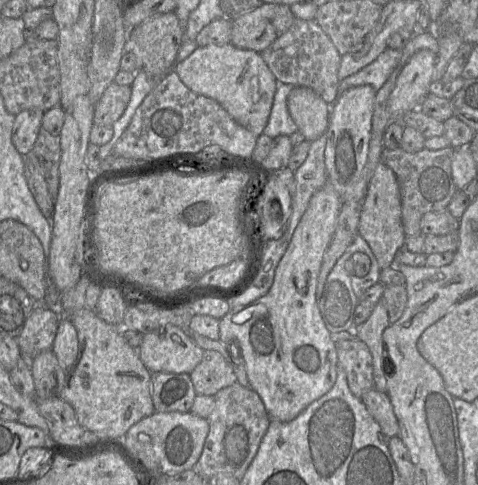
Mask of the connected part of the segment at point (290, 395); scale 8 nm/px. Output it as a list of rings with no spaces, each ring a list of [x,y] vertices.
[[[327,181],[319,190],[317,190],[311,197],[309,205],[303,214],[299,224],[297,225],[293,236],[290,240],[290,243],[279,261],[277,268],[275,270],[275,276],[273,284],[268,291],[268,293],[252,303],[245,305],[239,312],[232,315],[232,311],[223,316],[219,320],[219,341],[222,342],[229,348],[229,345],[233,343],[232,349],[237,352],[239,358],[244,359],[245,371],[247,374],[248,381],[250,383],[250,388],[255,391],[260,399],[262,400],[266,412],[268,413],[271,420],[277,420],[280,422],[289,422],[296,418],[304,409],[306,409],[312,402],[322,397],[326,394],[334,385],[337,378],[337,366],[338,366],[338,357],[336,351],[336,343],[331,339],[331,334],[327,330],[324,321],[321,317],[318,305],[316,302],[316,288],[319,272],[323,262],[324,253],[329,246],[333,234],[336,228],[336,222],[339,215],[339,212],[342,207],[342,199],[333,187],[333,185]]]

